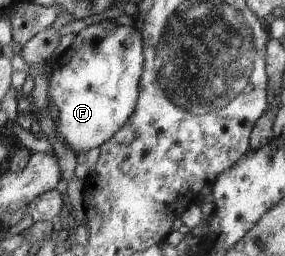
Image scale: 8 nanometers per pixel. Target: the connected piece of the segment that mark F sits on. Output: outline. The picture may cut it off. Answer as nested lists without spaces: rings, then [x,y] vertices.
[[[115,20],[101,21],[92,24],[75,35],[73,44],[62,52],[51,64],[51,78],[49,78],[48,100],[59,110],[59,120],[55,123],[57,138],[71,150],[89,152],[108,142],[133,115],[137,100],[140,98],[140,80],[144,74],[144,40],[141,32],[135,27],[117,26]]]

